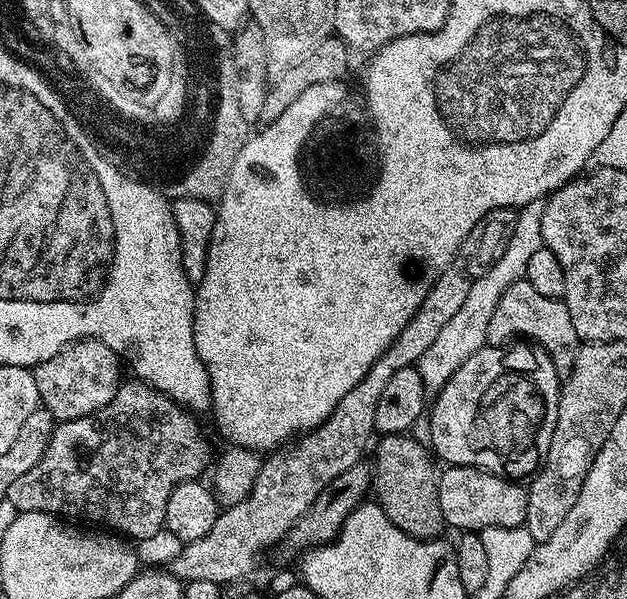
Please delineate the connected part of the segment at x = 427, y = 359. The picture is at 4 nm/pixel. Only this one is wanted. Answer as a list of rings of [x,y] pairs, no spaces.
[[[535,201],[520,206],[516,214],[514,235],[510,235],[510,244],[507,245],[506,251],[502,251],[502,259],[498,259],[498,263],[494,263],[494,267],[490,267],[490,271],[486,271],[486,275],[482,275],[482,279],[478,279],[474,287],[470,287],[460,310],[450,318],[450,323],[446,323],[446,327],[442,327],[442,331],[434,338],[434,343],[426,347],[426,351],[416,362],[415,367],[422,375],[425,390],[439,391],[448,382],[450,375],[454,375],[454,371],[458,371],[458,367],[462,367],[462,363],[470,359],[470,355],[484,348],[488,339],[486,327],[490,327],[490,319],[494,316],[494,307],[498,307],[498,299],[502,299],[506,287],[510,287],[516,281],[525,280],[524,272],[534,251],[544,247],[544,204],[544,201]]]

